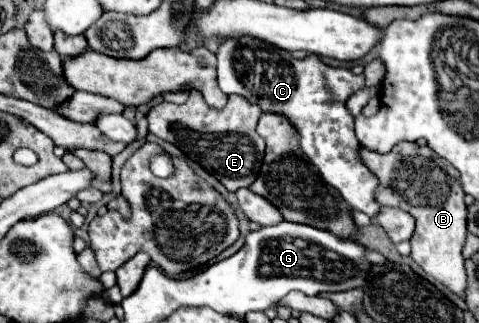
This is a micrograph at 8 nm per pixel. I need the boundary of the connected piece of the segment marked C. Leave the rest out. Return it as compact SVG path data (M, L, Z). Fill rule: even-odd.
M248 35L222 41L216 57L218 85L226 95L242 95L264 113L276 113L288 119L300 135L302 153L320 171L324 181L336 187L352 209L370 217L378 215L380 205L374 199L378 179L358 159L360 143L354 135L354 117L346 109L346 99L364 87L364 75L354 75L350 69L342 67L330 67L322 63L318 55L294 59L288 51Z

